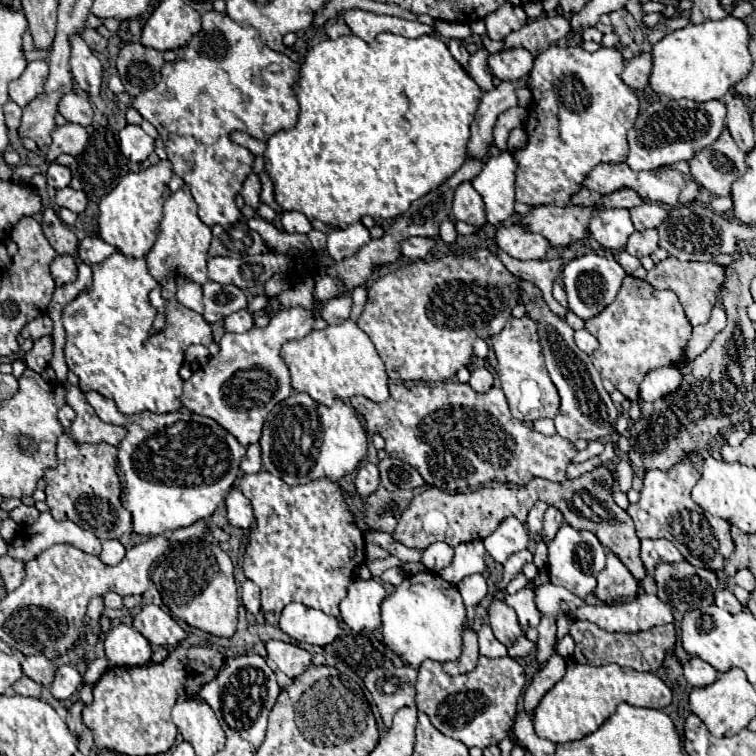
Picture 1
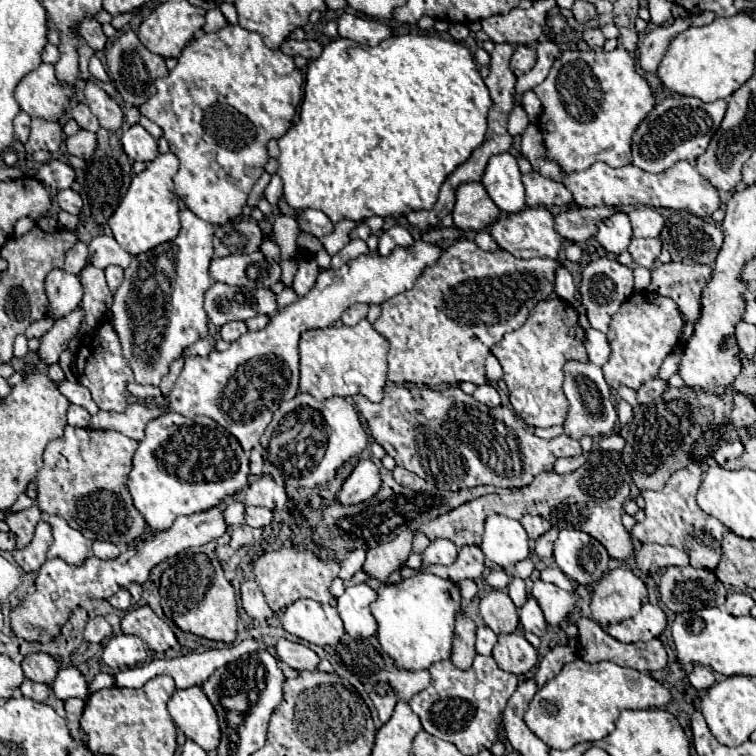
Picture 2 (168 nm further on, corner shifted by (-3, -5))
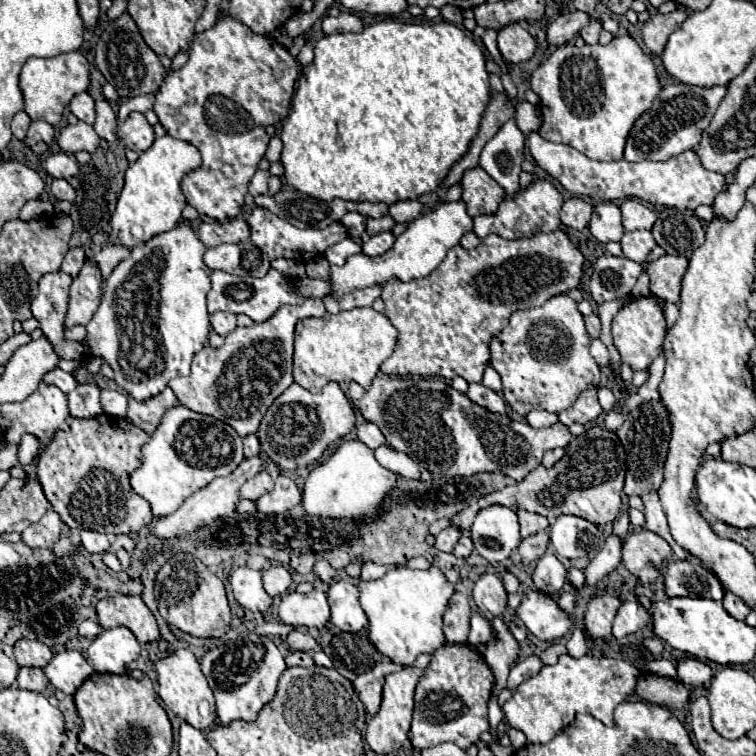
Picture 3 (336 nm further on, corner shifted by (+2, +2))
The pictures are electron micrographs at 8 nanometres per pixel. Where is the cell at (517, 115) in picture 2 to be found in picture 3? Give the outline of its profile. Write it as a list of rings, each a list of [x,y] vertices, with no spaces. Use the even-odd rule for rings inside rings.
[[[527,101],[519,103],[517,105],[517,111],[515,111],[515,121],[517,121],[517,127],[529,135],[531,131],[537,131],[541,127],[541,117],[539,117],[539,109]]]

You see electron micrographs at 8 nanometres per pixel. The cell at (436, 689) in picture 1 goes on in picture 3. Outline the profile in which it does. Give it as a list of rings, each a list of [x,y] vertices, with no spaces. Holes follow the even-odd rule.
[[[443,645],[433,651],[433,659],[423,671],[415,689],[415,711],[411,723],[411,743],[415,749],[435,747],[451,741],[461,749],[479,743],[481,733],[489,731],[487,701],[493,689],[493,671],[483,655],[469,645]]]

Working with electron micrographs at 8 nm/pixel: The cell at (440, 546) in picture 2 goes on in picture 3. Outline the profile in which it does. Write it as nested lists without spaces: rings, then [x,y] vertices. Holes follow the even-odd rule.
[[[447,527],[447,529],[443,529],[443,531],[435,537],[435,547],[441,549],[441,551],[445,551],[445,553],[451,553],[451,551],[453,551],[453,545],[459,541],[459,537],[461,537],[461,531],[459,531],[459,529]]]

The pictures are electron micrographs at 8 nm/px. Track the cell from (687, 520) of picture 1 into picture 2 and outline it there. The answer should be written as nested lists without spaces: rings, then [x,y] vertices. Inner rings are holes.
[[[690,460],[686,468],[682,468],[670,476],[670,480],[666,482],[666,486],[662,490],[642,492],[642,498],[646,500],[646,508],[644,508],[646,520],[642,524],[634,526],[632,538],[640,540],[640,542],[676,546],[690,556],[690,566],[714,570],[718,566],[720,540],[724,534],[724,526],[716,518],[702,512],[702,508],[696,504],[696,490],[700,486],[700,478],[702,478],[700,466],[694,464],[694,460]]]

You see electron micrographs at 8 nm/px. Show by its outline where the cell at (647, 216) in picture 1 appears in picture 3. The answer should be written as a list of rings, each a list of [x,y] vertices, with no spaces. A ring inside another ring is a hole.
[[[625,199],[621,203],[621,213],[623,213],[623,227],[625,231],[635,231],[635,229],[651,229],[657,213],[649,205],[641,203],[639,199]]]

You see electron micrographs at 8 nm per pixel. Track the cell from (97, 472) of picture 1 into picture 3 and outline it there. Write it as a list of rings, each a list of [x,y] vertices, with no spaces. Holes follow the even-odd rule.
[[[99,415],[91,419],[67,419],[69,429],[63,431],[59,429],[49,443],[49,447],[41,453],[39,465],[37,465],[37,479],[43,487],[45,499],[51,503],[53,511],[59,513],[59,517],[71,527],[71,529],[93,529],[99,533],[137,533],[141,527],[149,525],[153,521],[153,513],[149,503],[139,497],[131,485],[129,485],[129,475],[135,471],[141,463],[141,445],[149,441],[149,435],[141,431],[139,427],[131,425],[123,417],[113,417],[113,415]]]

